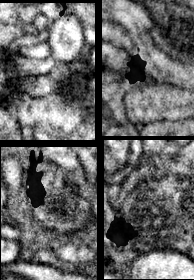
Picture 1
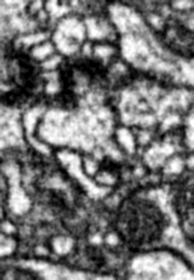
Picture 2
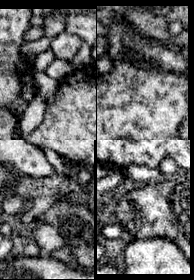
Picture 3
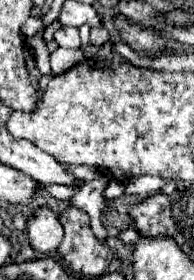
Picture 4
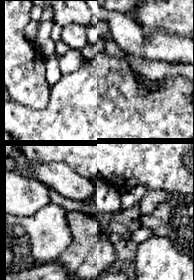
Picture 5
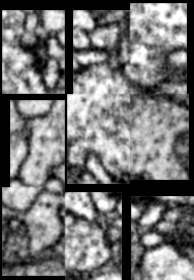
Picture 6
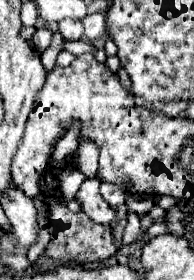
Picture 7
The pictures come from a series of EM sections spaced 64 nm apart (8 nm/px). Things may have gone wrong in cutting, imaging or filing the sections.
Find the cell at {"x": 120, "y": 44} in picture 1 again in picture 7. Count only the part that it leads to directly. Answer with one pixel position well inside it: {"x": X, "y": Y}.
{"x": 54, "y": 3}

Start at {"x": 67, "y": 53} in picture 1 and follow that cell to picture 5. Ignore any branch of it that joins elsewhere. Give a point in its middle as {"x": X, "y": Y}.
{"x": 74, "y": 36}

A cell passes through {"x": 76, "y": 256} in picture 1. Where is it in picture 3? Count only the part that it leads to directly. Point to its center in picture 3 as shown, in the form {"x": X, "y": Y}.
{"x": 50, "y": 239}

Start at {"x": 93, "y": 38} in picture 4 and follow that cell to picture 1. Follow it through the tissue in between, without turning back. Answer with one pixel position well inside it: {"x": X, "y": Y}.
{"x": 115, "y": 60}

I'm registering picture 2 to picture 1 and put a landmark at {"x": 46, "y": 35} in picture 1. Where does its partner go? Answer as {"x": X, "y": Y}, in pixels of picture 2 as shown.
{"x": 48, "y": 32}

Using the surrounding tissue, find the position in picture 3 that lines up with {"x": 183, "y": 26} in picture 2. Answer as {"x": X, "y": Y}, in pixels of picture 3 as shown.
{"x": 177, "y": 31}

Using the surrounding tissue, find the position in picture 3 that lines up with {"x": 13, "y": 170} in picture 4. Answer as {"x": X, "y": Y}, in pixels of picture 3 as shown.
{"x": 10, "y": 169}

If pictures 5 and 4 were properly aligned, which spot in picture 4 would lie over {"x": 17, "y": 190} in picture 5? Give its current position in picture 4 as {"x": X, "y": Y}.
{"x": 11, "y": 184}

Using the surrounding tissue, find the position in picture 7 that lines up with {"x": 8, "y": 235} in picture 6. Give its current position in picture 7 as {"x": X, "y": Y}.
{"x": 6, "y": 239}

